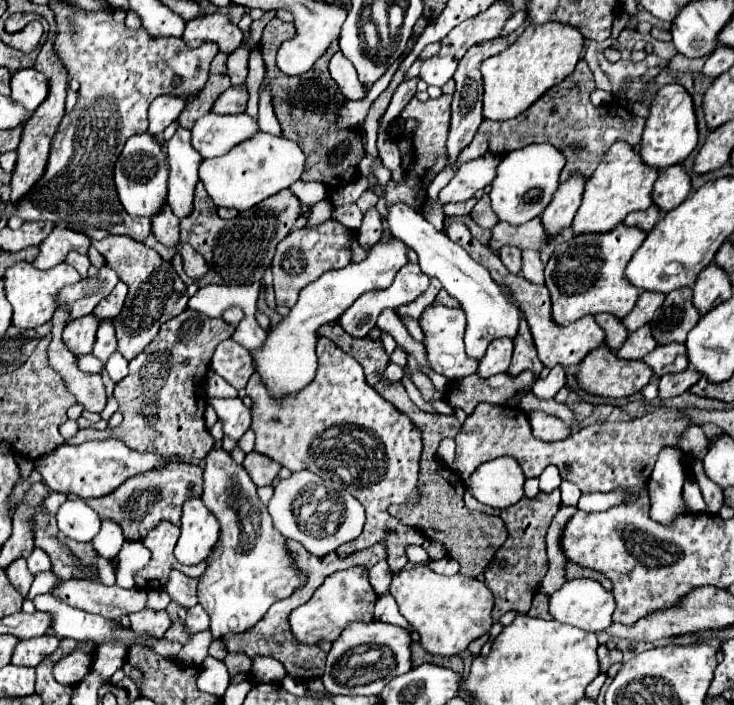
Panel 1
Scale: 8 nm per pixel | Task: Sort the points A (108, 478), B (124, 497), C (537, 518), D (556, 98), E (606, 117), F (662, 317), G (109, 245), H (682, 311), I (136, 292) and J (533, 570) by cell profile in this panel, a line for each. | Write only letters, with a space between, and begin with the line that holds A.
A
B
C J
D E
F H
G I

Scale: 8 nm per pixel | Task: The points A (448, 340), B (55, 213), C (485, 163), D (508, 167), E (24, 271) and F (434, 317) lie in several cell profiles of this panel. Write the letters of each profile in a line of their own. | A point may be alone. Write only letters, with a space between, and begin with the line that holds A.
A F
B
C
D
E

